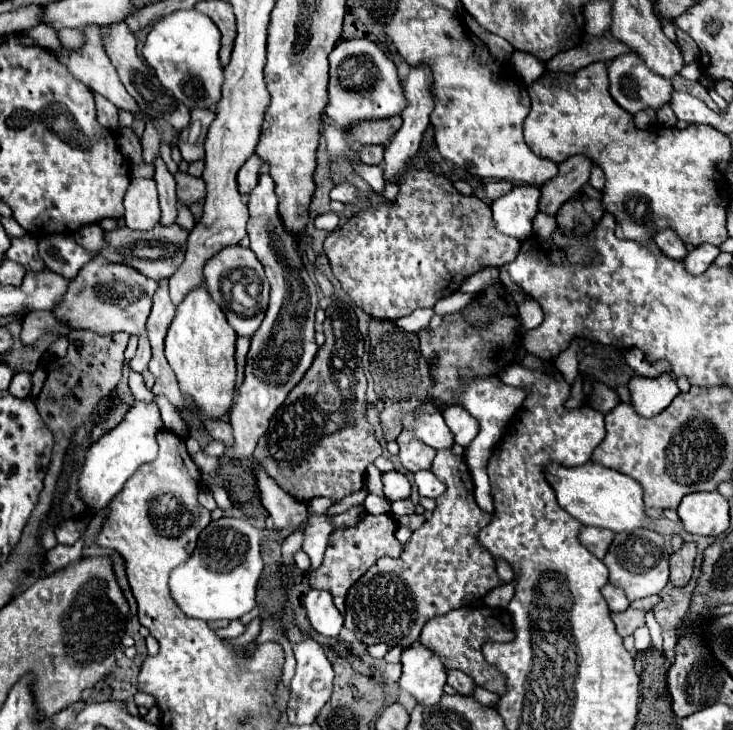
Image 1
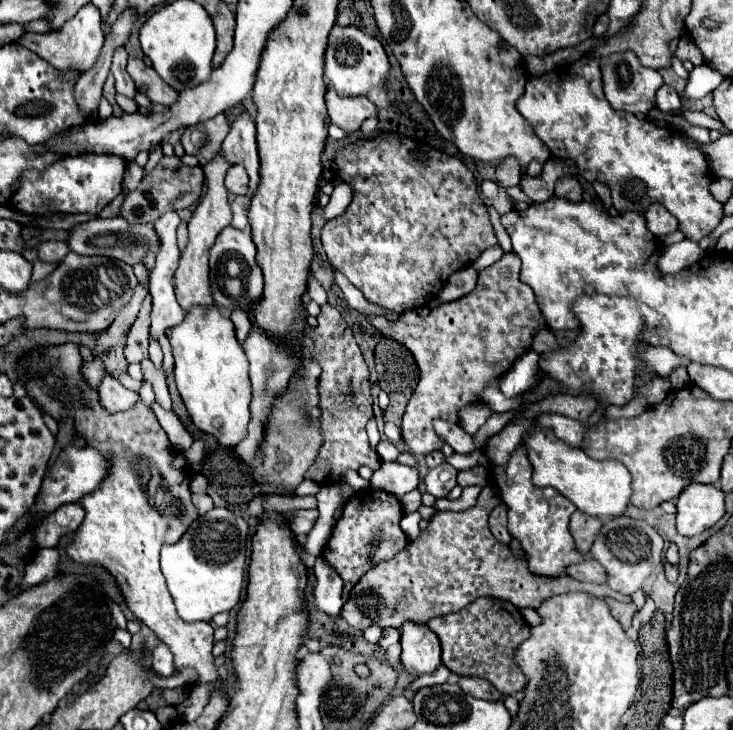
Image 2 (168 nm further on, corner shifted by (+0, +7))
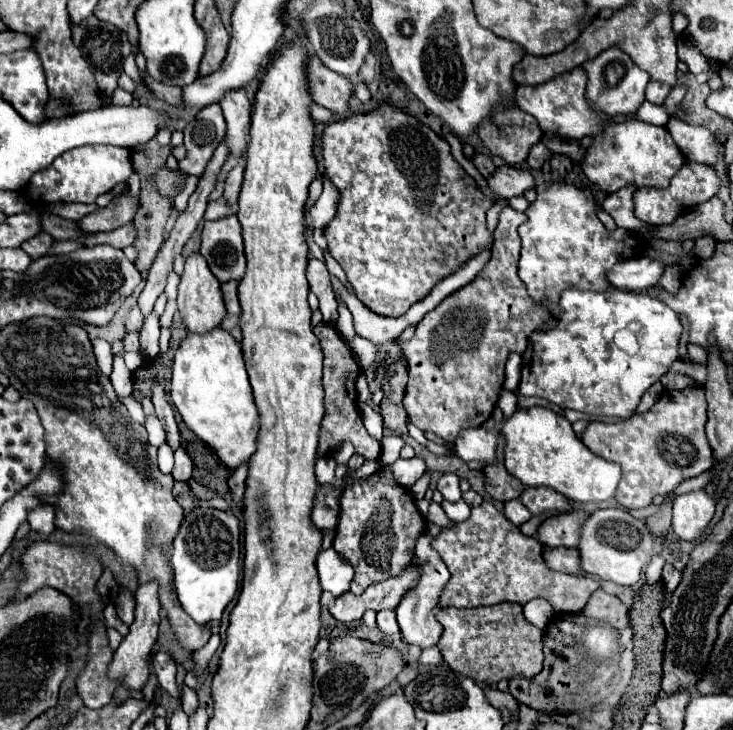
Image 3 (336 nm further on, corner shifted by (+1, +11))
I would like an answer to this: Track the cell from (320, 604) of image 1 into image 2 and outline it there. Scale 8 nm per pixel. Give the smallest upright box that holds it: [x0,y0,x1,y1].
[313,556,343,618]

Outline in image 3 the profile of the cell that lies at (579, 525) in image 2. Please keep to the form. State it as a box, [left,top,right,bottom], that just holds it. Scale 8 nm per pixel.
[536,510,586,548]

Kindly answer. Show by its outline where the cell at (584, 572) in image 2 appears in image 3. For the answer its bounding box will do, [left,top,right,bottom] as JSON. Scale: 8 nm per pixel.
[542,548,580,574]

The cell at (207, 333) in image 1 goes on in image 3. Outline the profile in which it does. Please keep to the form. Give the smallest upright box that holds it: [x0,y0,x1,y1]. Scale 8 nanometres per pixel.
[170,328,258,470]

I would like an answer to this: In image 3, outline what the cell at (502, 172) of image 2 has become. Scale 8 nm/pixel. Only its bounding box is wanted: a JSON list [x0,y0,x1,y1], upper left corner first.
[478,108,542,166]

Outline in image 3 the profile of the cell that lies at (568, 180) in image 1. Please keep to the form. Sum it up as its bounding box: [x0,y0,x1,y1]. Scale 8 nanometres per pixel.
[486,166,534,198]

